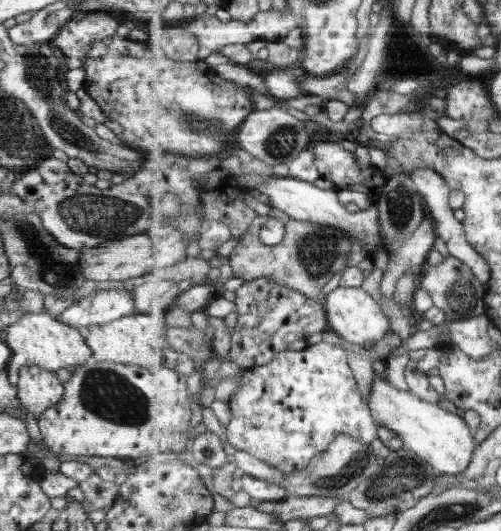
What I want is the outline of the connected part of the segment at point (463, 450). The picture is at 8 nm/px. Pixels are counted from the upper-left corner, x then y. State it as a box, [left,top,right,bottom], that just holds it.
[367,375,481,474]

